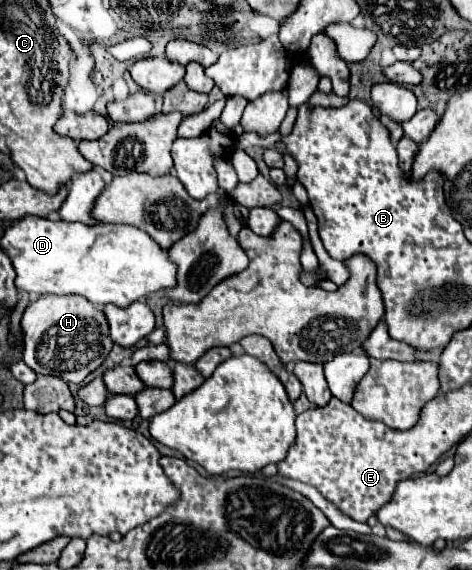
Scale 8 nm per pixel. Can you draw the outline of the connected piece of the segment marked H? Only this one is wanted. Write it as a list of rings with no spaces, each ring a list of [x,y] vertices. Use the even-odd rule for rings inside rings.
[[[44,295],[30,301],[22,315],[22,329],[24,363],[38,375],[56,375],[66,379],[66,383],[82,383],[88,373],[102,365],[112,349],[108,323],[104,323],[100,307],[78,295]]]

